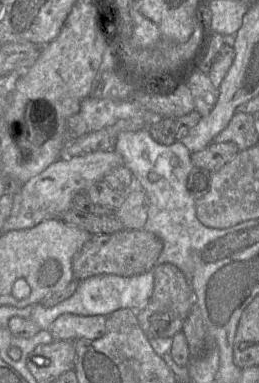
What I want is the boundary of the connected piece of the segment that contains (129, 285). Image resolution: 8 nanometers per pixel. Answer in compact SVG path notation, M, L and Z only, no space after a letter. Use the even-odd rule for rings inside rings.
M154 268L146 273L130 277L114 274L91 276L79 282L75 293L65 301L46 307L42 304L33 305L30 320L35 322L40 330L50 330L53 322L62 314L75 314L81 316L104 315L110 316L116 310L129 308L140 311L150 300L154 290Z

